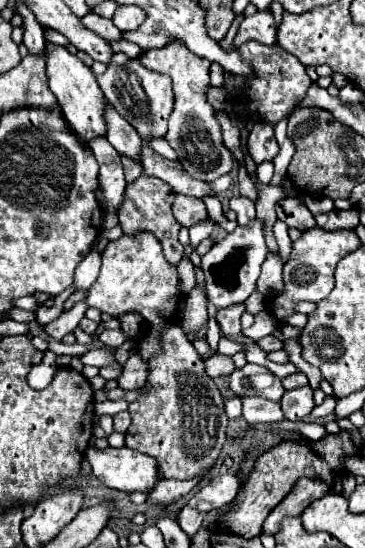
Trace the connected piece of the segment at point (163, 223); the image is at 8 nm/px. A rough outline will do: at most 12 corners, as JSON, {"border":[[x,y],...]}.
{"border":[[137,177],[119,209],[123,233],[155,233],[177,265],[181,225],[171,213],[173,189]]}

